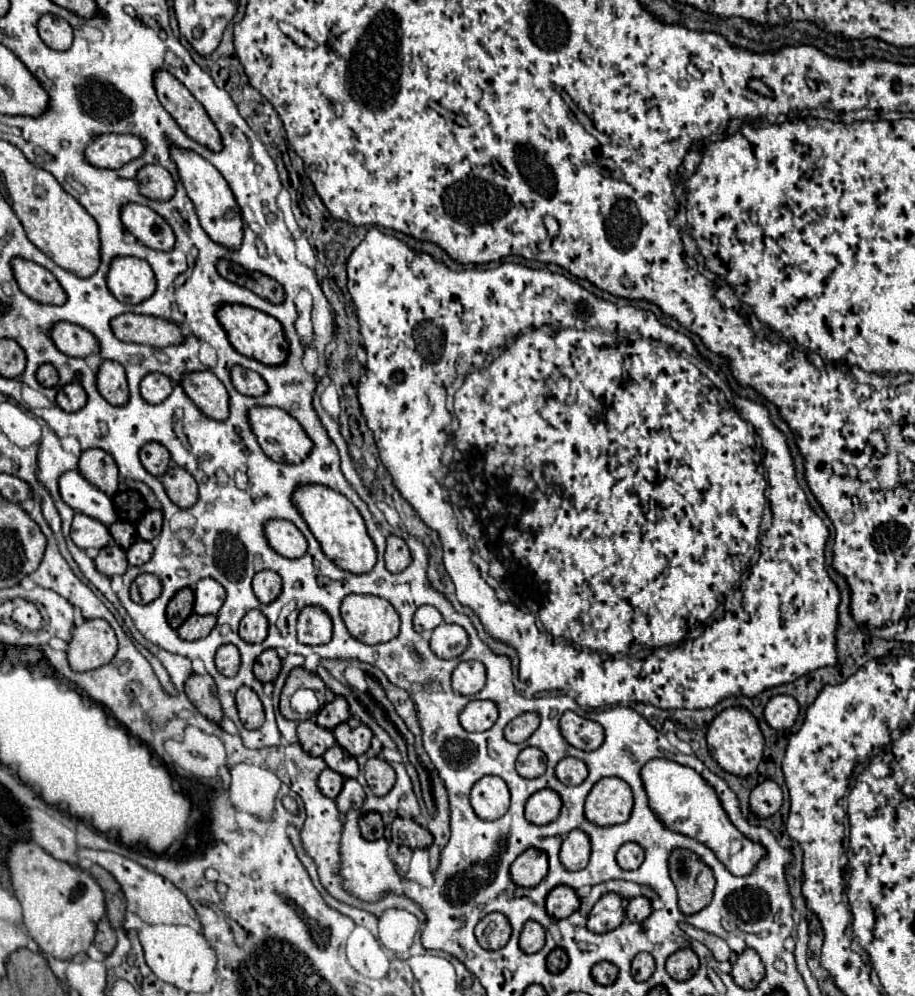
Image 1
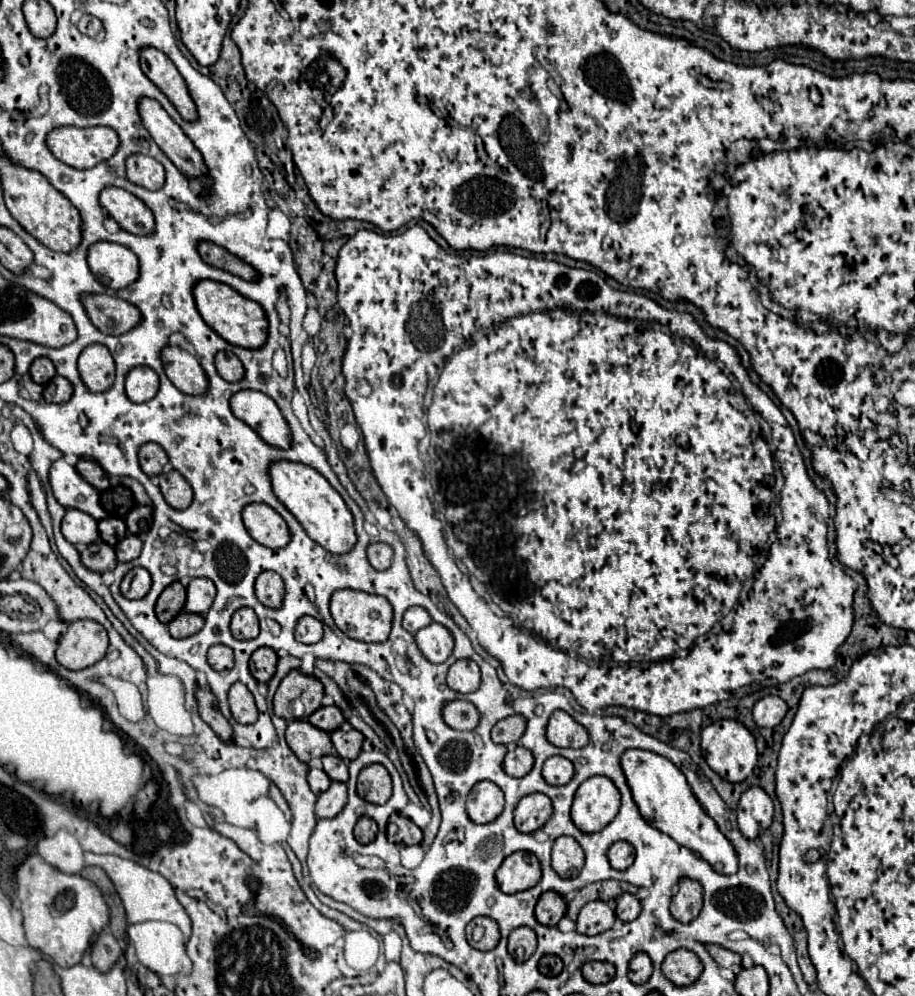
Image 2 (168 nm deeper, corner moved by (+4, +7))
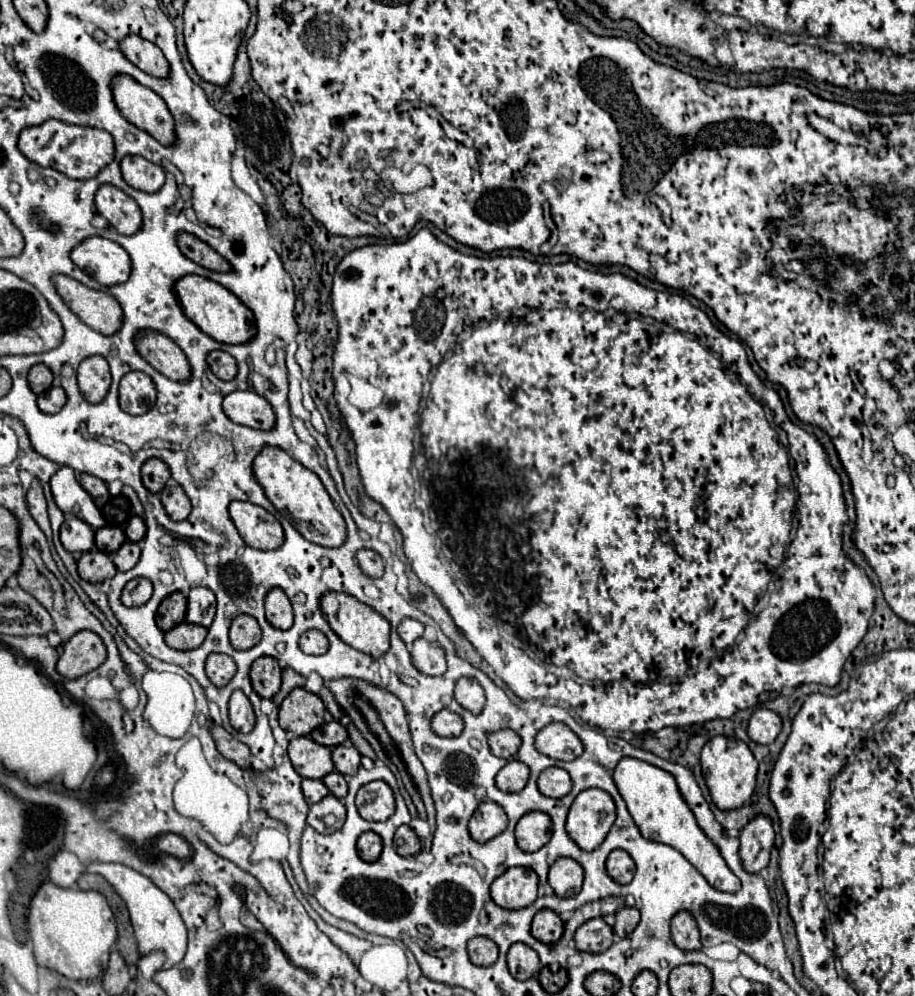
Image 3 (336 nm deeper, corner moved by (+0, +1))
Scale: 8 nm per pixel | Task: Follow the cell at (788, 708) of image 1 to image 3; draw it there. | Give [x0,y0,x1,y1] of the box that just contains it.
[748,709,782,745]

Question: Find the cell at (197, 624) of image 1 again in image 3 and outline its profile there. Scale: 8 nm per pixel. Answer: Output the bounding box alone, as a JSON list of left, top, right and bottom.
[164,621,208,651]

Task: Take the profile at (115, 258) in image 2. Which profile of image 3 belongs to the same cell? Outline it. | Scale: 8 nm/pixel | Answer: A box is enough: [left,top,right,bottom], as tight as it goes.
[72,237,130,287]

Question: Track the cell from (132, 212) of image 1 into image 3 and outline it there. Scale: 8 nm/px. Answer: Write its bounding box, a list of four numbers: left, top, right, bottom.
[96,185,142,235]

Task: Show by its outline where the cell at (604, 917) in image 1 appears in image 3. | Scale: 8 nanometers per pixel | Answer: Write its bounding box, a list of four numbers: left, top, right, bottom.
[574,917,614,953]

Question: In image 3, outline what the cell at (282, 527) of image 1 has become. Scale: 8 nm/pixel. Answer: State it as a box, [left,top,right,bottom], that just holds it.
[230,501,284,551]

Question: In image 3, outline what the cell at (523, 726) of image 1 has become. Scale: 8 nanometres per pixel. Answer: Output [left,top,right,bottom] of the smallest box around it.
[488,729,522,759]

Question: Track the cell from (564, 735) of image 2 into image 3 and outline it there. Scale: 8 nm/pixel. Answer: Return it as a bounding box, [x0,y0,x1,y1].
[536,723,584,761]

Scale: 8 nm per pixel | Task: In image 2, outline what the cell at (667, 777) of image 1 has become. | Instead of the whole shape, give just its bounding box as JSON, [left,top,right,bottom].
[620,749,738,875]

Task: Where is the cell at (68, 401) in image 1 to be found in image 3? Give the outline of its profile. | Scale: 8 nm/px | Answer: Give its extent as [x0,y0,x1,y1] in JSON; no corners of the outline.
[38,387,66,413]

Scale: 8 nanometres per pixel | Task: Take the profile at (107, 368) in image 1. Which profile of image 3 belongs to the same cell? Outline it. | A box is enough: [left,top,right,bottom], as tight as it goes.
[78,355,112,403]

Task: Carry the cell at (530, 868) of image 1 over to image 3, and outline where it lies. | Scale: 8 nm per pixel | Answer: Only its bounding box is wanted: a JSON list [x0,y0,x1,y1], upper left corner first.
[492,867,538,909]

